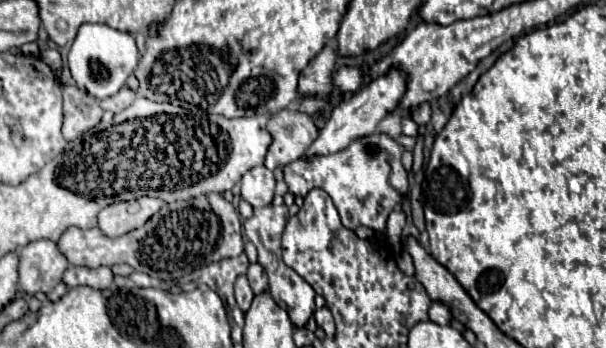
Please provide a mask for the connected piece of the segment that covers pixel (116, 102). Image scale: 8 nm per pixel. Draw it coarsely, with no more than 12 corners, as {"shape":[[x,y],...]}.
{"shape":[[128,87],[100,101],[102,109],[120,113],[132,105],[136,93]]}

